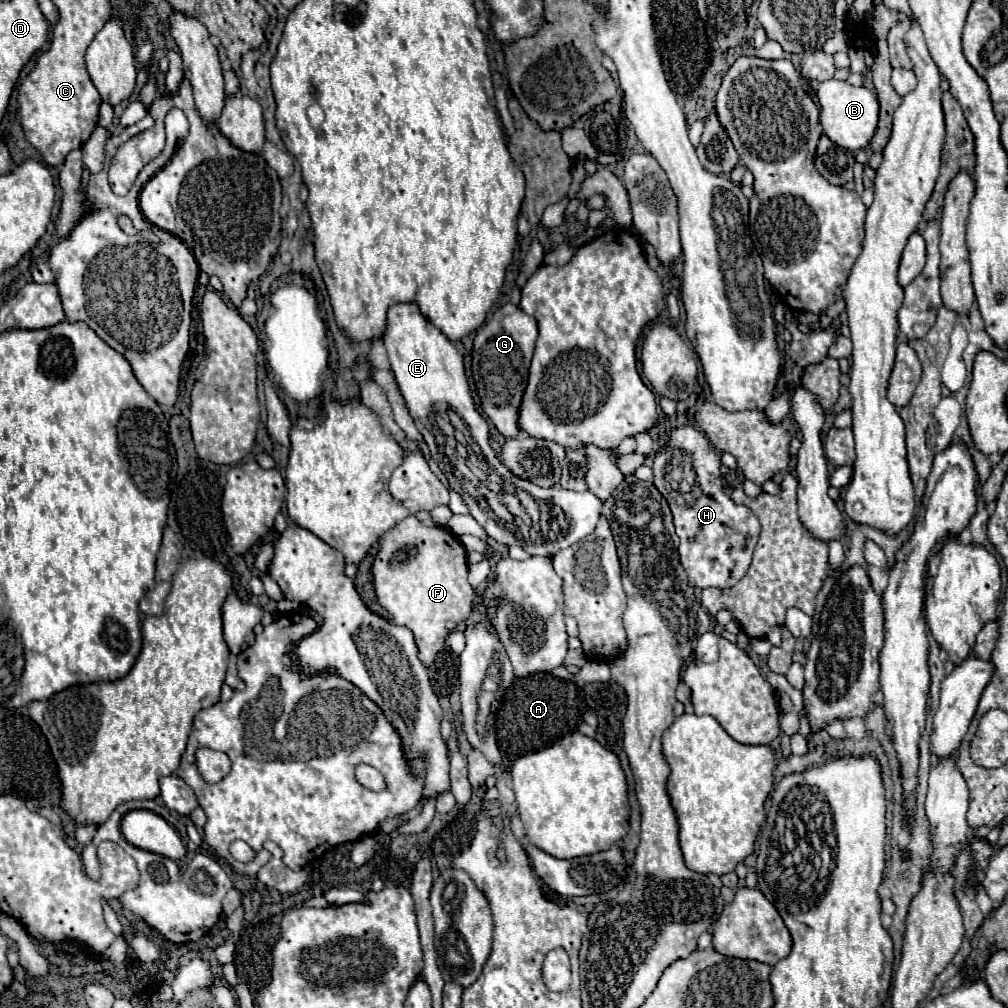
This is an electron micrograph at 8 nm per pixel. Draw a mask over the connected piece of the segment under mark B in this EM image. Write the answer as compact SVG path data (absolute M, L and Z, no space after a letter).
M828 79L818 83L816 97L820 103L820 125L828 139L842 149L858 151L864 149L876 133L878 121L878 101L876 95L866 87L852 87L846 81Z

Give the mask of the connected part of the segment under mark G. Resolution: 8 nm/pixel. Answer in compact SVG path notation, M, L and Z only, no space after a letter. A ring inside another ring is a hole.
M502 305L490 321L486 321L474 337L472 349L472 379L476 393L480 397L480 407L484 417L496 427L504 437L516 437L522 433L518 423L520 403L528 383L528 369L534 353L534 343L538 337L538 325L534 317L522 313L516 305Z

